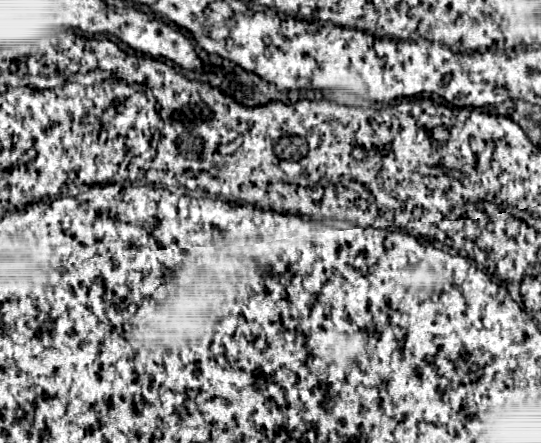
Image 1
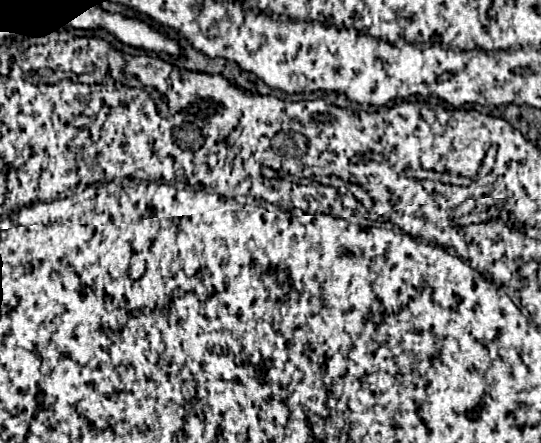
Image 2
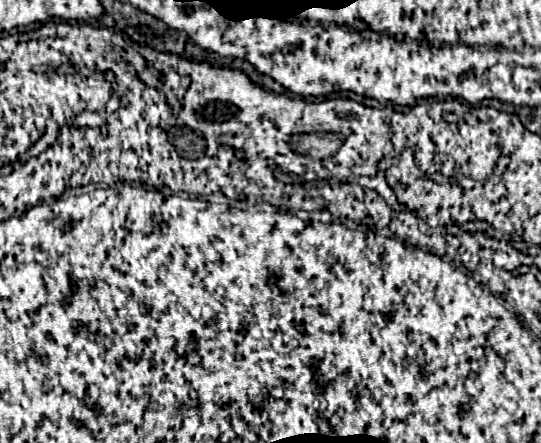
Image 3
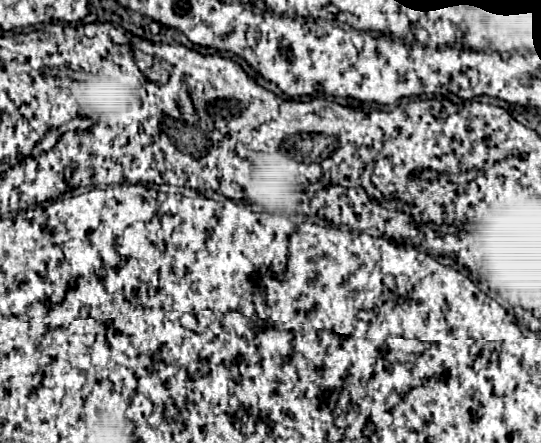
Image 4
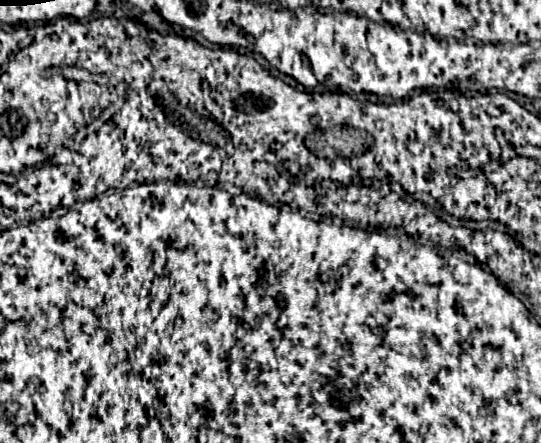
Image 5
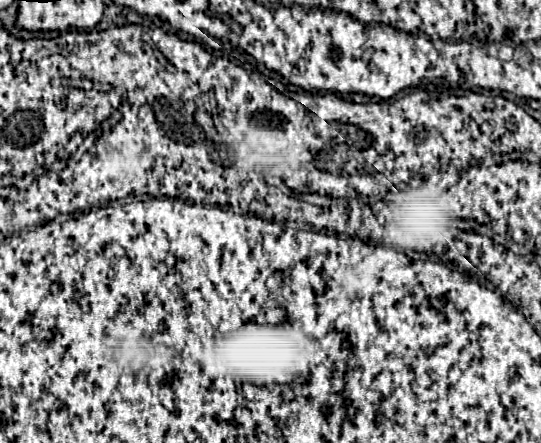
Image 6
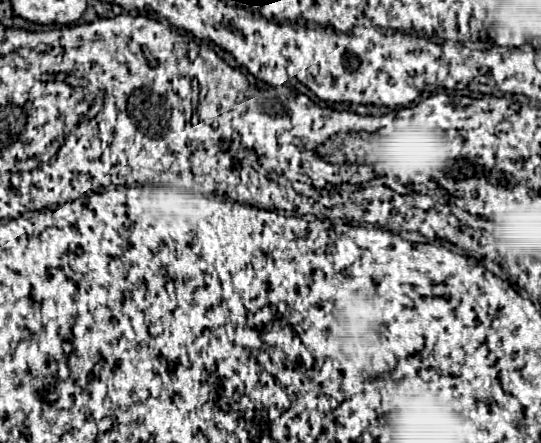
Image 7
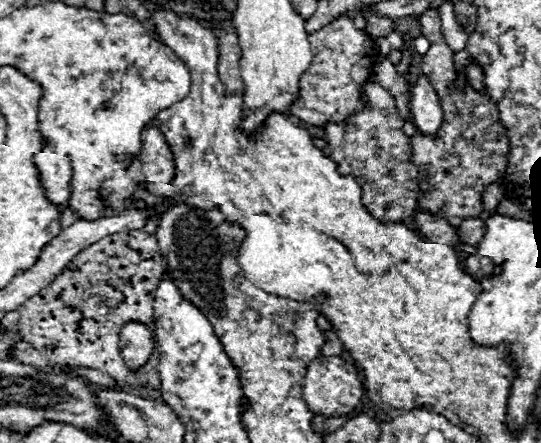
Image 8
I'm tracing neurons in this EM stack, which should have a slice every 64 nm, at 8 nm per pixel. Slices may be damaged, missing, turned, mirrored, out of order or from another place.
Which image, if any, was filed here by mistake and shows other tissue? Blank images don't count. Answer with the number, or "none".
8

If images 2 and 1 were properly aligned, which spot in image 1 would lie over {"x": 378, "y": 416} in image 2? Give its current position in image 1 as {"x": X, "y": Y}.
{"x": 382, "y": 421}

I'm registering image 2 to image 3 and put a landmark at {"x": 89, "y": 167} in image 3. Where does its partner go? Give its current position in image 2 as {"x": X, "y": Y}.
{"x": 78, "y": 170}

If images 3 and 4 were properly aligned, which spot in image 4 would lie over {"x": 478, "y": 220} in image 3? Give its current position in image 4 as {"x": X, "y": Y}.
{"x": 473, "y": 215}

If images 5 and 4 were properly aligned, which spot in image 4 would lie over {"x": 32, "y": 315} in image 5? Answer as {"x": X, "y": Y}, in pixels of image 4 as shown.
{"x": 16, "y": 312}

